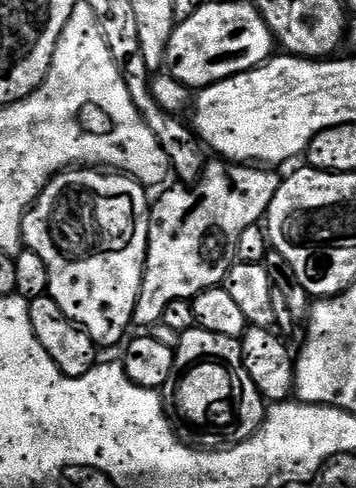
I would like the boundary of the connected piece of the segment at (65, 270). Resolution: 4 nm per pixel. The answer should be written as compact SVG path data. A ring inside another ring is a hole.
M77 166L58 172L23 218L21 238L24 247L39 254L49 271L47 294L59 302L59 310L63 310L63 314L78 324L98 346L120 345L126 339L125 331L133 324L135 302L141 293L141 279L145 273L145 255L149 249L151 200L145 193L146 189L132 175Z

